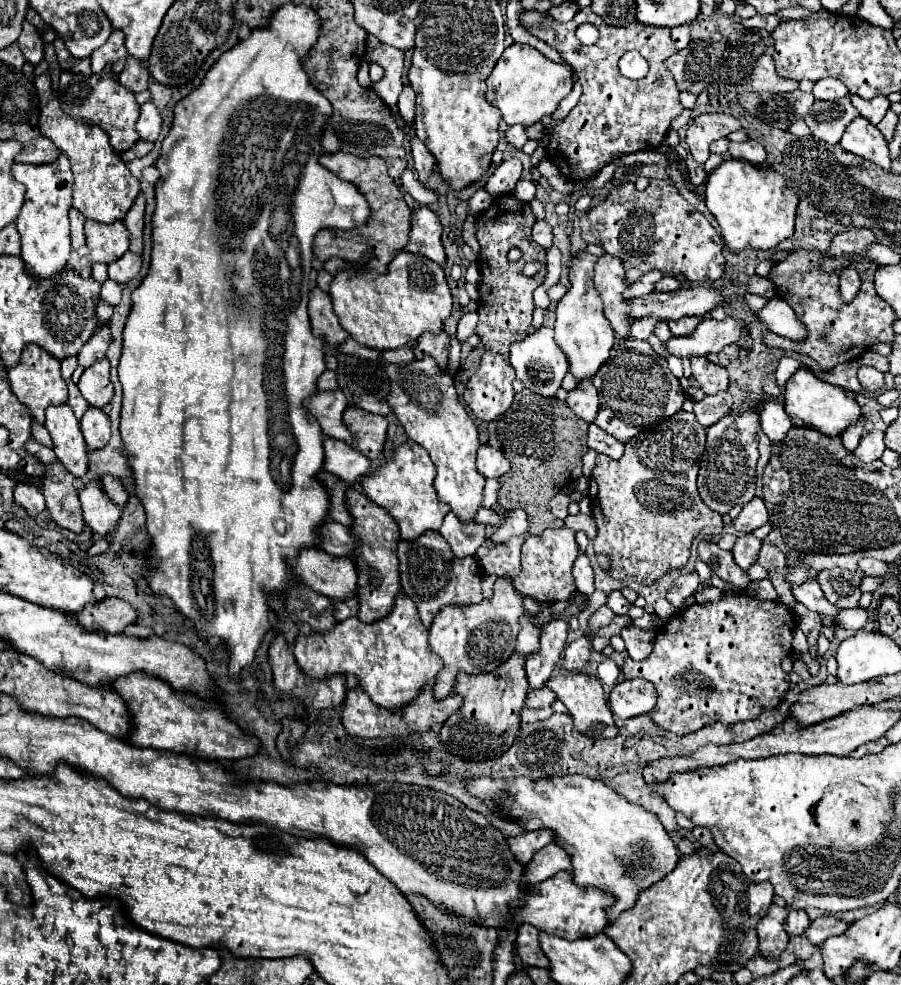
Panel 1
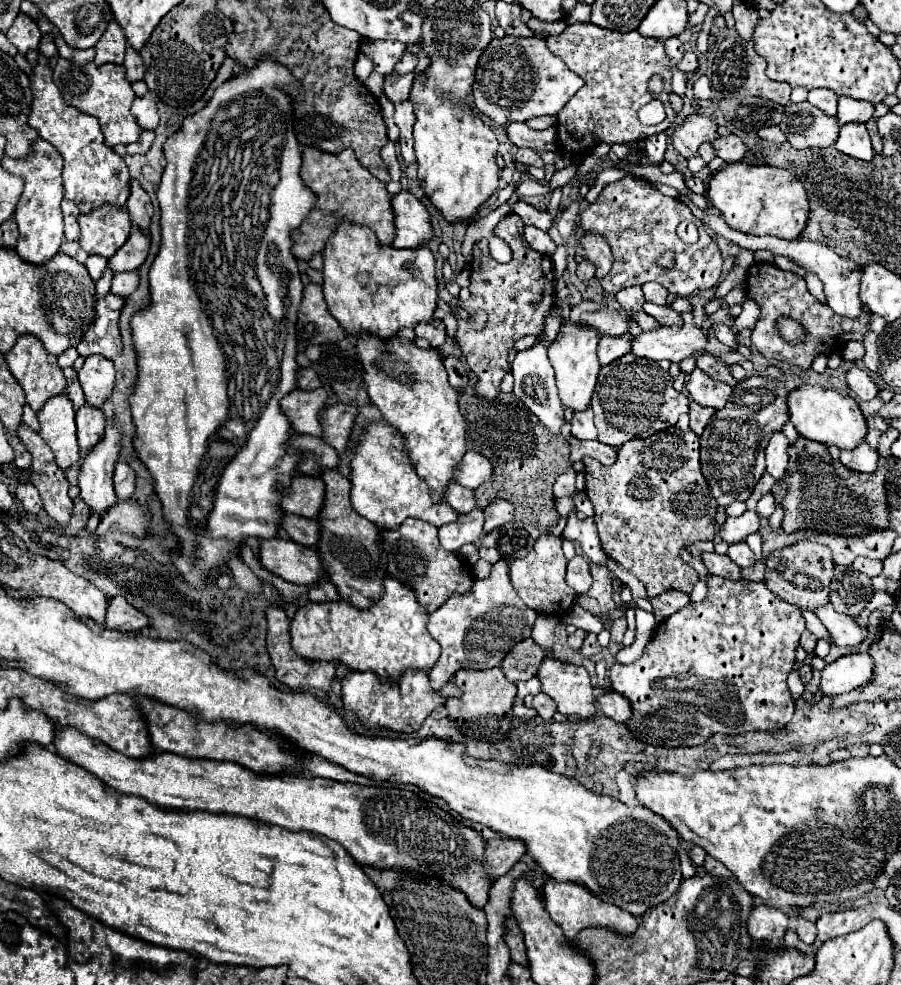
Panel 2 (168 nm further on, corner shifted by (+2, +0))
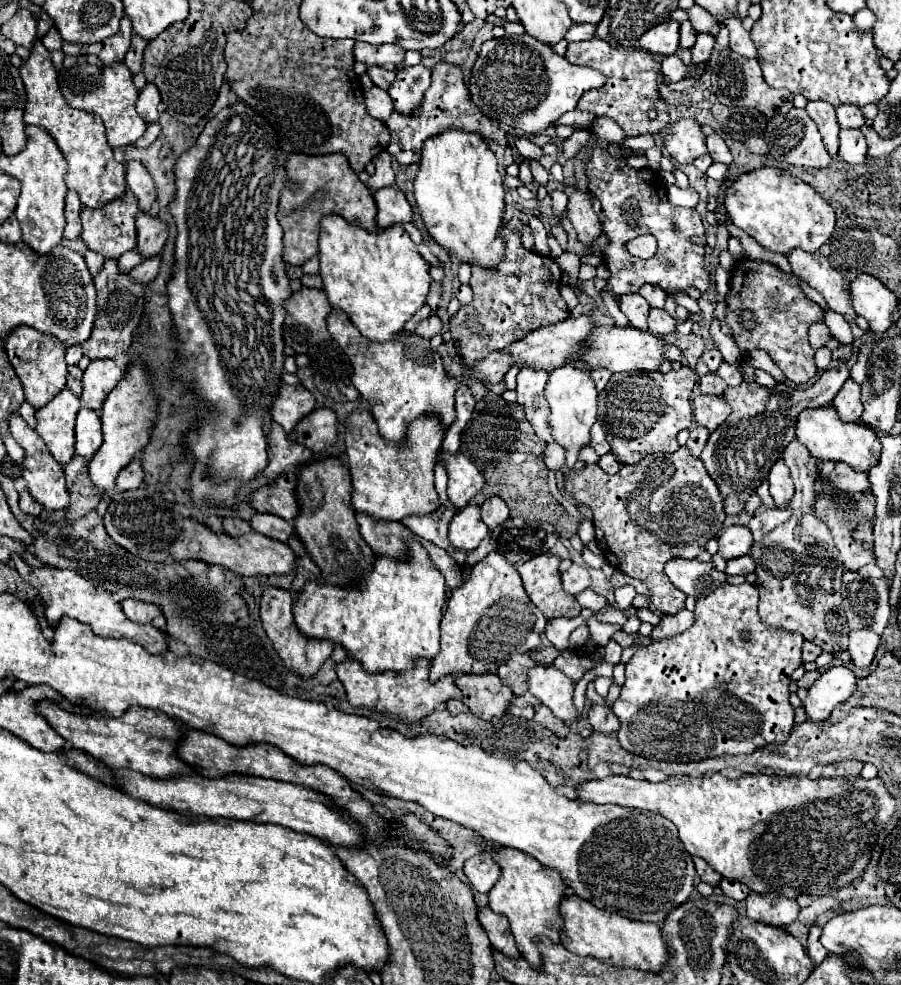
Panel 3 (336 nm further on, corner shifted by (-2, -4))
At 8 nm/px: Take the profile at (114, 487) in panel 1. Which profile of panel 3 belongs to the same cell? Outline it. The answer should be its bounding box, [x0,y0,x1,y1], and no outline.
[116,458,144,492]

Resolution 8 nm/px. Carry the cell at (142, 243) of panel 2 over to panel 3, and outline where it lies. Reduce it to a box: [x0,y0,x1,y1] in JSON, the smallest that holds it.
[136,212,168,258]

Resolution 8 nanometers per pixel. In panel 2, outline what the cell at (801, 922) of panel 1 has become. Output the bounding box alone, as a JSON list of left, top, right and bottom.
[798,916,818,944]

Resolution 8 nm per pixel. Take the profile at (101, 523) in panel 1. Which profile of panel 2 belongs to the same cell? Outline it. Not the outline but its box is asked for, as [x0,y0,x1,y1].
[80,418,120,514]

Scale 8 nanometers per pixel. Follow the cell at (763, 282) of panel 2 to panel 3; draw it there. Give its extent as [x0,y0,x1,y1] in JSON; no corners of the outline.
[726,258,824,384]

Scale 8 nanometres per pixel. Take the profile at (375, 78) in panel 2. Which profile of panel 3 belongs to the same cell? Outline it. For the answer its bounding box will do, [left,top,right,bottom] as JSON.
[366,86,394,120]

